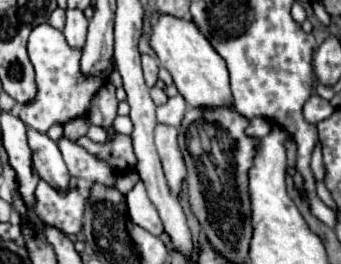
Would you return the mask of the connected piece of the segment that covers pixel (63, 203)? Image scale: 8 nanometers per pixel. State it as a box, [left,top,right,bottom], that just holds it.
[35,181,89,235]

